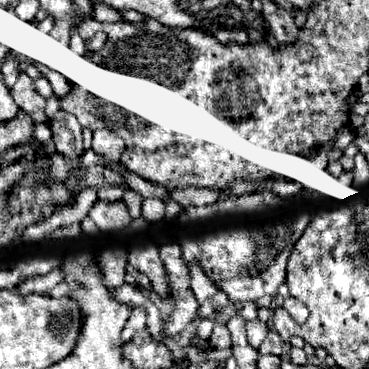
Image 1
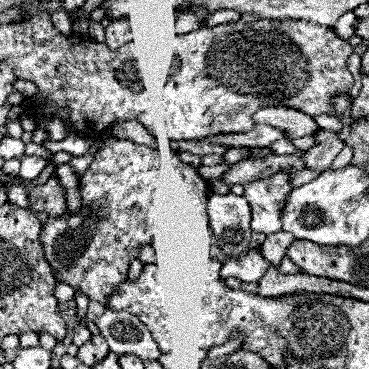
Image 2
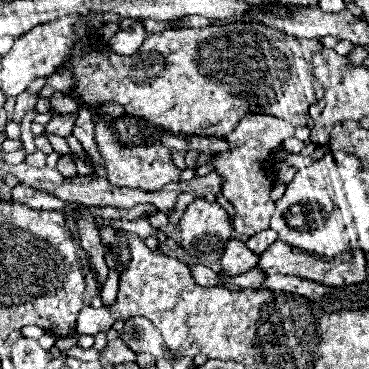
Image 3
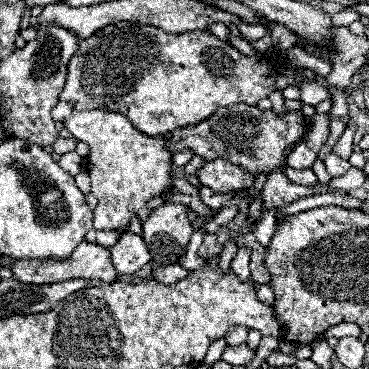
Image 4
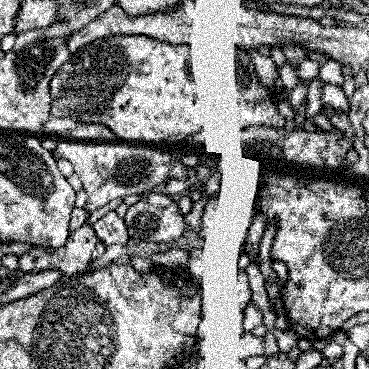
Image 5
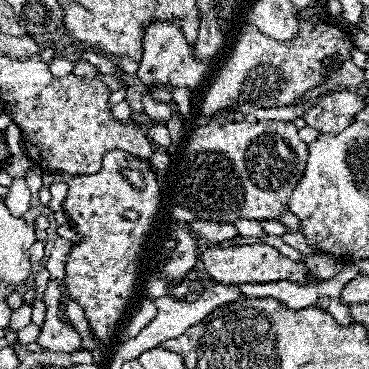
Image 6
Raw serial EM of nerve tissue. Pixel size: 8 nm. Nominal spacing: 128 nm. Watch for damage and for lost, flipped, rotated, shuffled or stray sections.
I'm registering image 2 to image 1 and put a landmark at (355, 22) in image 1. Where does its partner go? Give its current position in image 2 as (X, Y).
(3, 13)

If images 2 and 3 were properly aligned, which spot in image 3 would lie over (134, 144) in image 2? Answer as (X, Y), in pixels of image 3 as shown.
(137, 143)

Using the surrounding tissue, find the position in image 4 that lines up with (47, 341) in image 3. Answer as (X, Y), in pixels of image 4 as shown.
(321, 341)

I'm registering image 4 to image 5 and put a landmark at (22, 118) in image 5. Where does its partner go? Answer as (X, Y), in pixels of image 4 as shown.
(43, 102)

